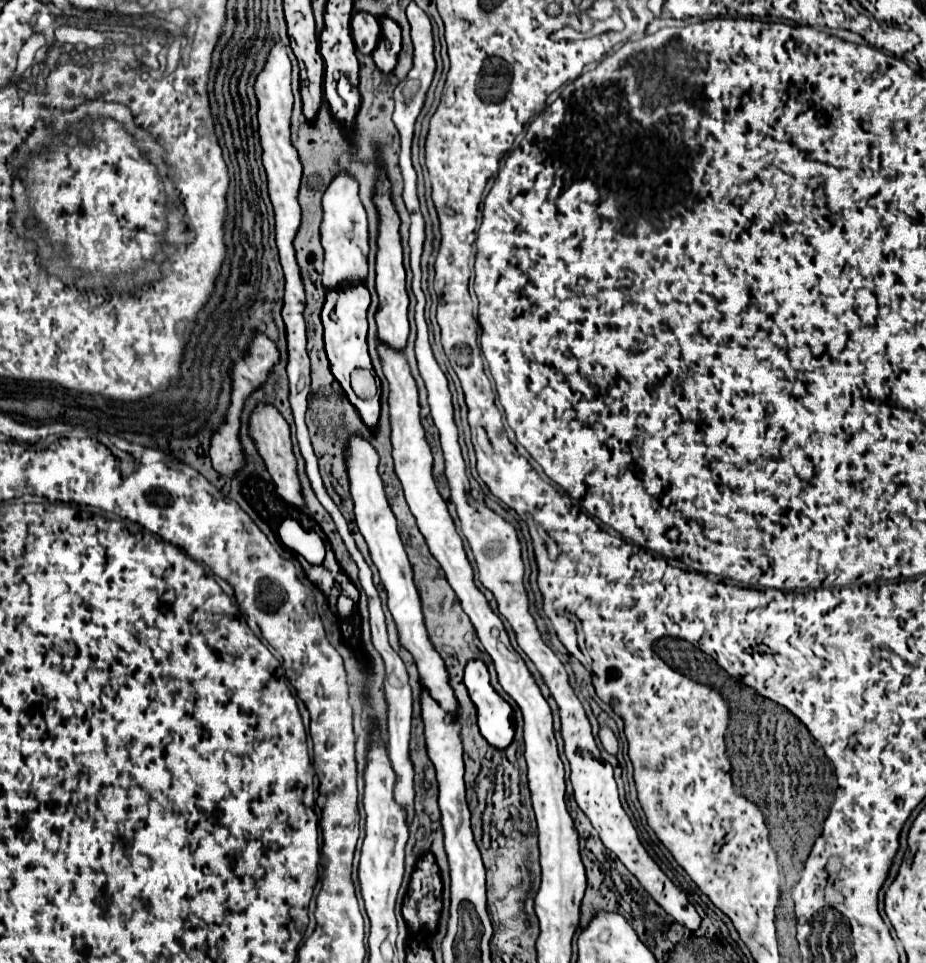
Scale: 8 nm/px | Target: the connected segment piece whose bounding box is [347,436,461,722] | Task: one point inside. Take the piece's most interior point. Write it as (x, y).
(376, 521)

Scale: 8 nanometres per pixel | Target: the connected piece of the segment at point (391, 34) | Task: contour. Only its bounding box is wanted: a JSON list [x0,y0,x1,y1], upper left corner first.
[373,18,401,74]

